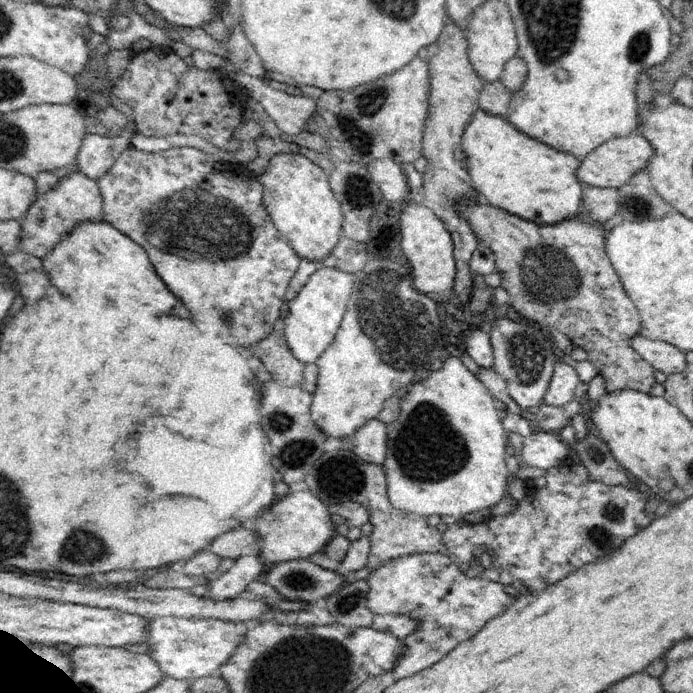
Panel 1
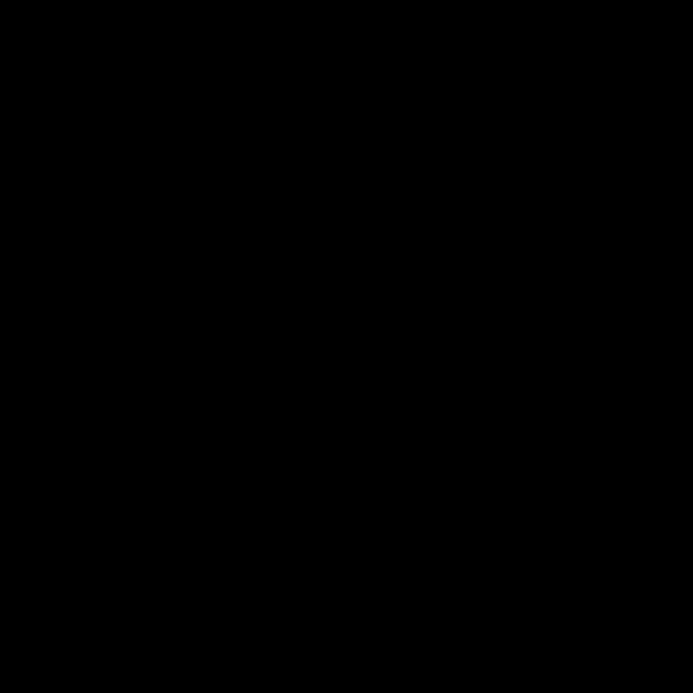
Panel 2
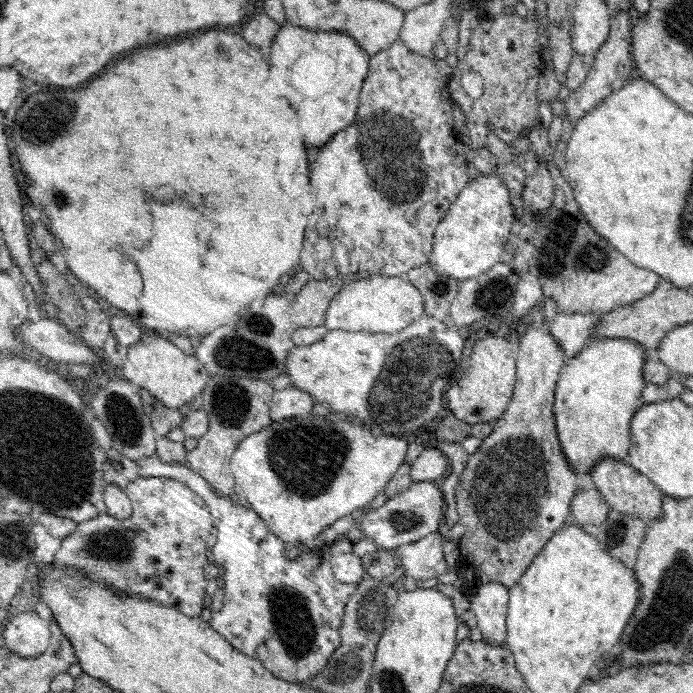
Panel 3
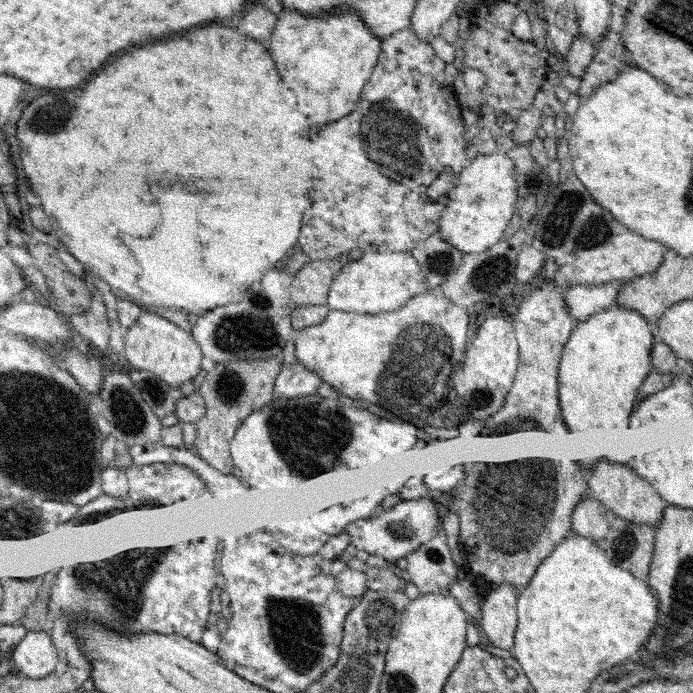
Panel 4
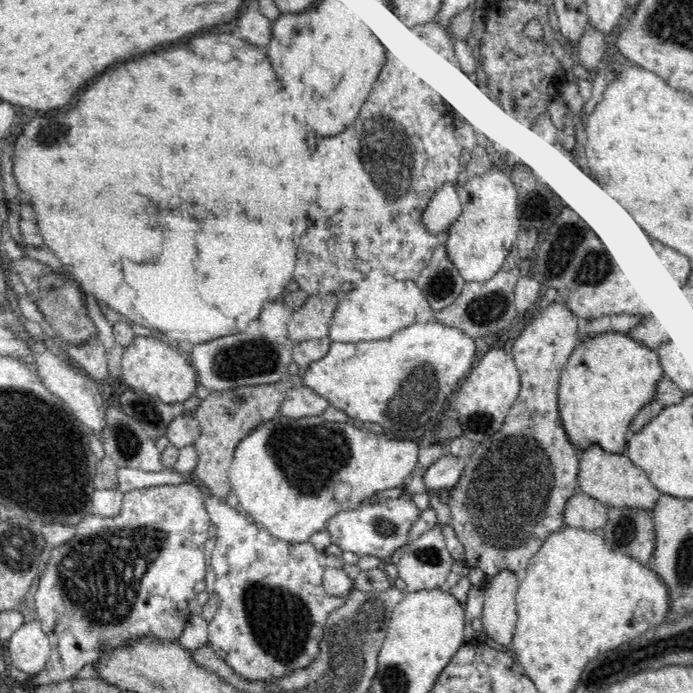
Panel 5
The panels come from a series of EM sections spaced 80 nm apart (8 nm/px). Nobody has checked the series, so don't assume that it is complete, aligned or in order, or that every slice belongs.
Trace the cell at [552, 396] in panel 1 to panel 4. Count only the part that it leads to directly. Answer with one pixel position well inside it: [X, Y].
[432, 567]

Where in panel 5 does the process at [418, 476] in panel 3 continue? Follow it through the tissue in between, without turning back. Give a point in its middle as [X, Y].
[444, 474]

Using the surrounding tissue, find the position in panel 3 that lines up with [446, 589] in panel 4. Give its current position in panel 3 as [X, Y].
[444, 580]

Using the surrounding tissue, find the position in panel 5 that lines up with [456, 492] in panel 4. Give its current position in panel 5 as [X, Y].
[446, 490]

